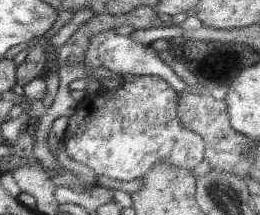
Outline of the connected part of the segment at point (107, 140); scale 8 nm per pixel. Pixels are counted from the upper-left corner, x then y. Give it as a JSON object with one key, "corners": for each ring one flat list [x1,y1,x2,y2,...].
{"corners":[[136,76,134,82,122,82,111,94,88,93,85,99,78,102,74,114,68,117,69,122,62,138,68,156,93,168,97,185,107,185,112,189,118,188,121,182,143,178,161,160,167,160,172,167,193,170,207,158,208,143,196,131,185,127,179,119,179,95,168,81,152,76]]}

